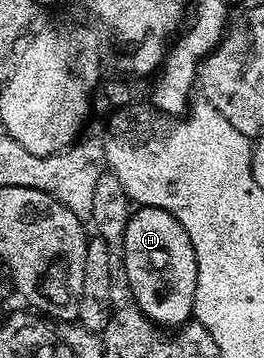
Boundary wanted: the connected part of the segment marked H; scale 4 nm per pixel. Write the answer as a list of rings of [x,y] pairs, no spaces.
[[[143,206],[129,215],[125,233],[125,267],[129,290],[137,302],[137,307],[146,318],[158,327],[180,328],[193,318],[193,301],[197,287],[197,261],[191,240],[163,208]]]

